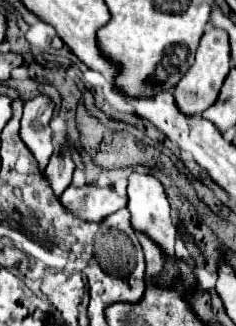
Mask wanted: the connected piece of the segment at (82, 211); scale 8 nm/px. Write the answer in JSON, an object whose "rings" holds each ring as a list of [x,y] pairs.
{"rings":[[[70,184],[60,200],[72,214],[88,222],[98,222],[126,206],[126,196],[118,196],[110,186],[100,188],[96,184]]]}

